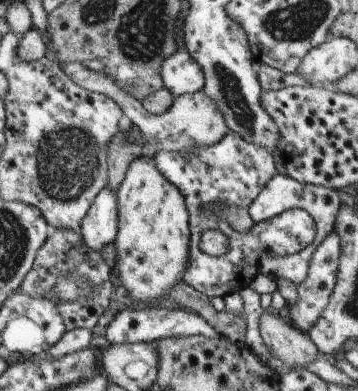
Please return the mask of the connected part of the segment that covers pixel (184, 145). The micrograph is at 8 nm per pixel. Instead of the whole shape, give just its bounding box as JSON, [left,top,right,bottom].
[46,51,228,152]

